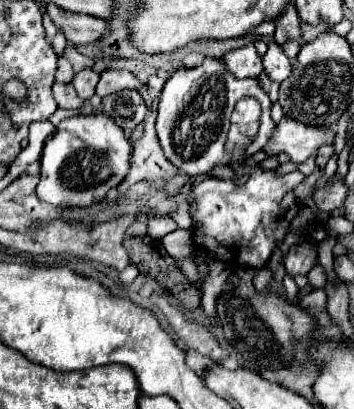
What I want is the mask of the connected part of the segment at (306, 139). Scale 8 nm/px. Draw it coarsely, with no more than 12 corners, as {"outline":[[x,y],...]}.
{"outline":[[283,118],[267,144],[269,156],[285,152],[305,162],[335,142],[335,130],[311,130]]}

